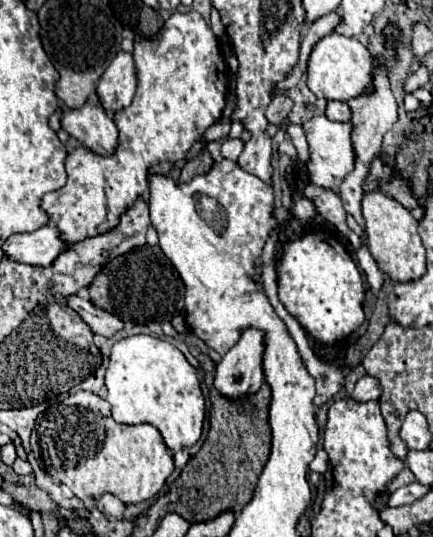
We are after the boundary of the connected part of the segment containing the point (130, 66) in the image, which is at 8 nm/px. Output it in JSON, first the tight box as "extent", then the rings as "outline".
{"extent":[97,52,137,112],"outline":[[[119,52],[99,80],[97,96],[105,112],[117,112],[131,104],[137,90],[137,70],[131,52]]]}

